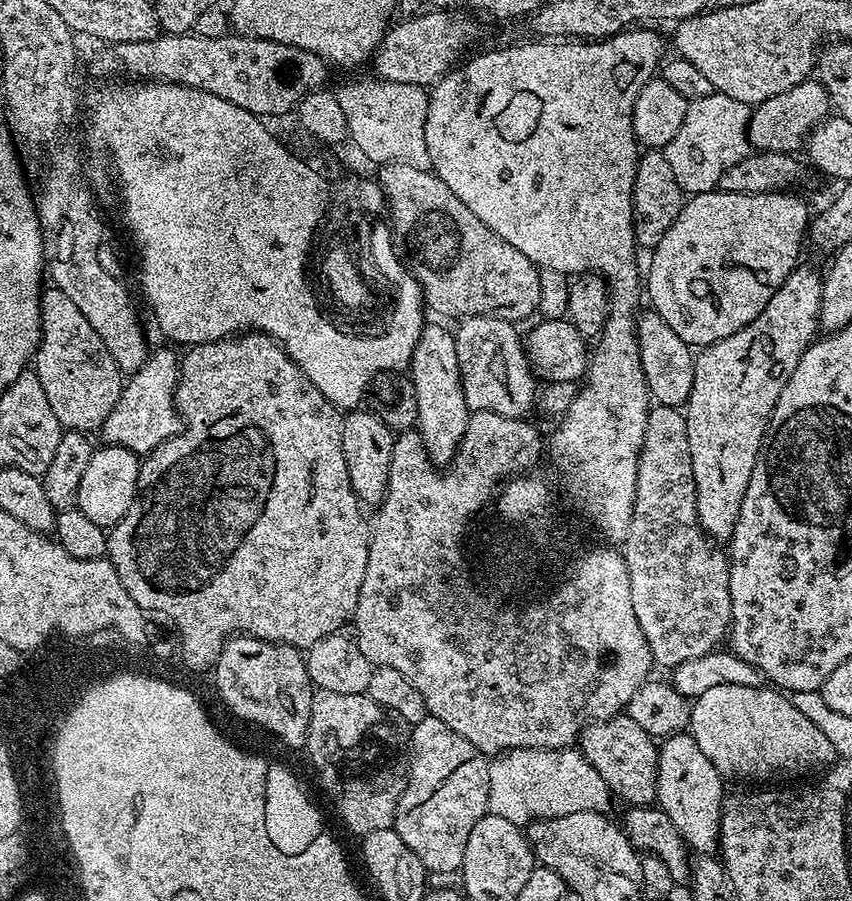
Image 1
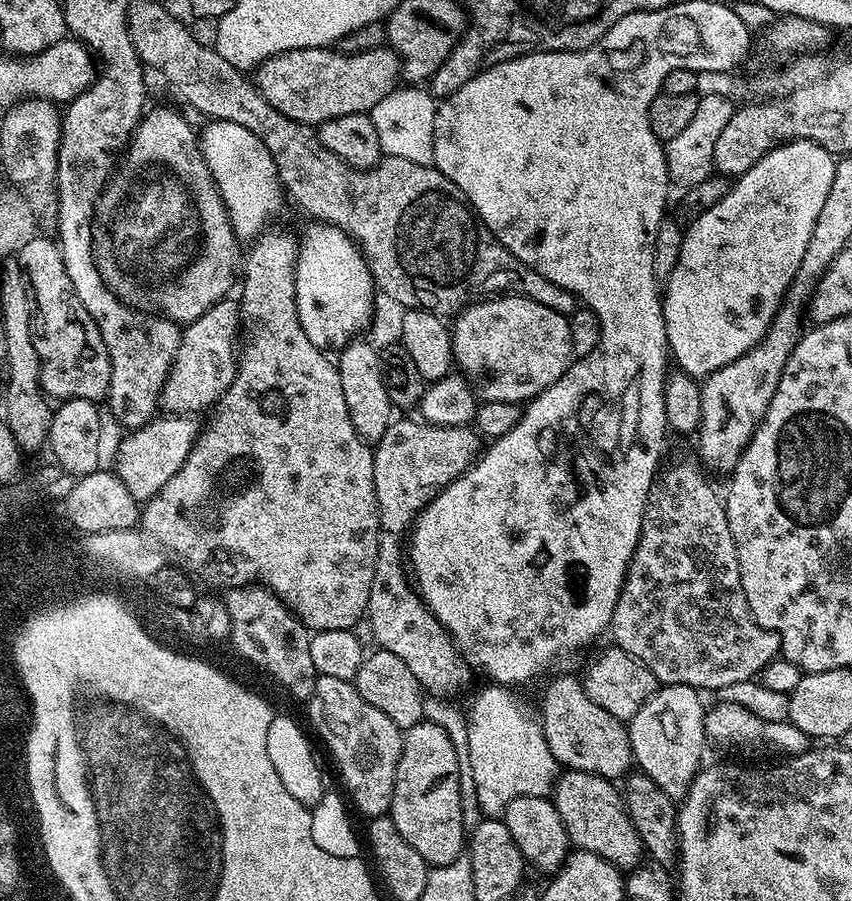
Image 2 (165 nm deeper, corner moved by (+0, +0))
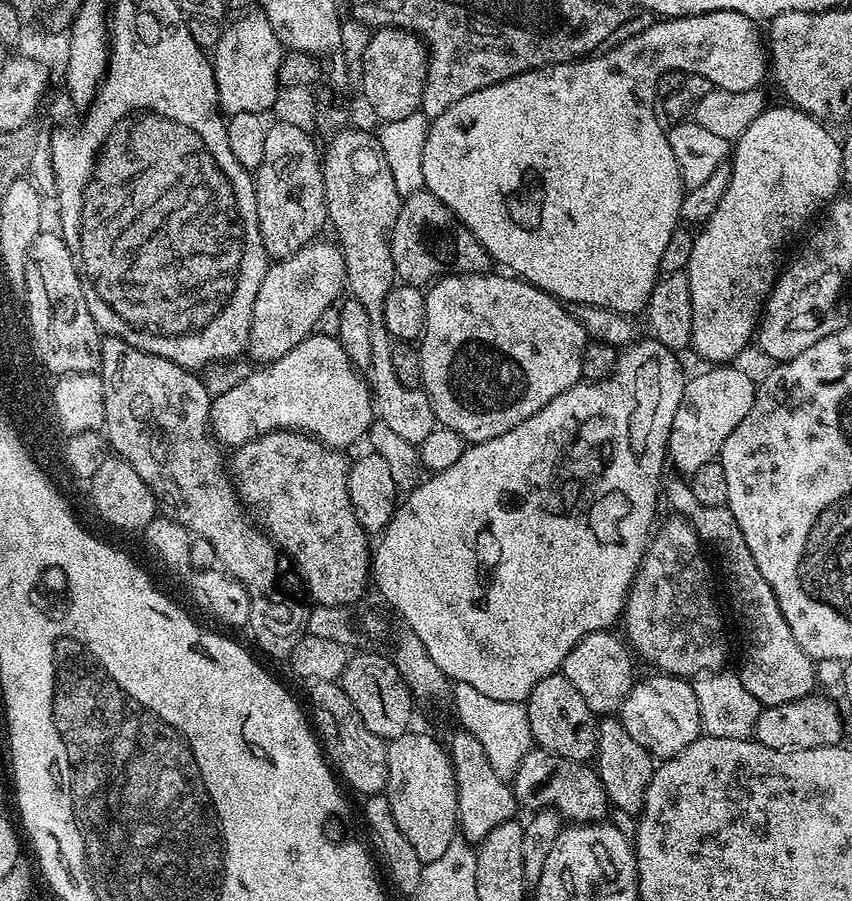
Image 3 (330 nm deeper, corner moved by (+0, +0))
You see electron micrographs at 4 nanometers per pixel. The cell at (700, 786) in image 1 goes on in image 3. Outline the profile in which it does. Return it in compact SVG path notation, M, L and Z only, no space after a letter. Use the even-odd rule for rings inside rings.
M652 674L649 680L637 679L632 693L619 710L618 718L622 726L626 726L630 738L634 738L634 742L638 742L638 746L645 748L653 758L660 760L677 756L702 734L695 687L678 676Z

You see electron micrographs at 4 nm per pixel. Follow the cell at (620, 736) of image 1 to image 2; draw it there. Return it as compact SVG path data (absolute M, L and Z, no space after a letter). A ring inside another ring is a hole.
M560 676L549 684L538 719L557 765L574 772L593 772L613 782L629 775L634 761L625 721L590 702L590 694L577 677Z

